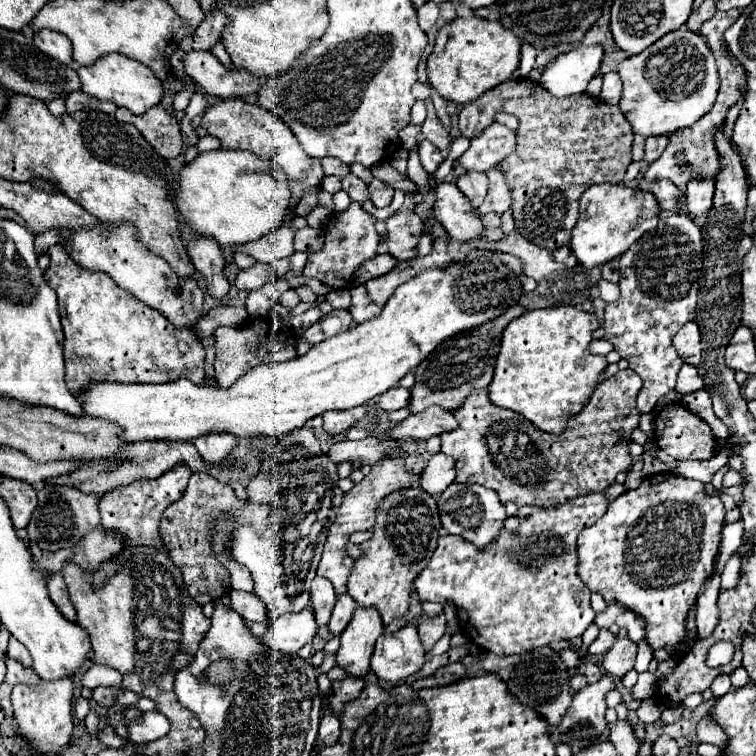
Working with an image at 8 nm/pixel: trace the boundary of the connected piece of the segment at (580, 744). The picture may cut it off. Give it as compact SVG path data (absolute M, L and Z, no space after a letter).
M603 676L599 682L581 688L573 696L571 708L557 726L559 740L563 744L569 744L573 752L597 744L605 734L605 694L613 688L613 680L609 676Z

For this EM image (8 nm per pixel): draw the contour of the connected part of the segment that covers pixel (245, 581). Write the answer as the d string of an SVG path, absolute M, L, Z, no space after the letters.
M221 554L221 562L225 562L231 570L231 586L235 590L245 590L245 592L253 592L253 578L251 578L251 572L241 566L239 562L231 562L227 560L225 554Z

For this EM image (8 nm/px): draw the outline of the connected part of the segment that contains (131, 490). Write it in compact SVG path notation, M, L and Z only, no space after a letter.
M179 466L155 480L137 480L125 488L117 488L117 492L109 492L101 496L99 500L99 512L105 532L113 532L123 538L125 546L149 546L159 548L161 552L167 550L167 544L163 542L159 534L159 522L165 512L165 508L173 502L177 502L183 496L183 490L189 482L189 468Z

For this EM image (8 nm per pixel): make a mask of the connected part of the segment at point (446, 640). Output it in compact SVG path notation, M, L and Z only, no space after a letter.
M447 631L442 636L442 638L435 644L433 649L426 653L426 661L433 658L433 656L441 655L447 652L450 648L451 636Z

